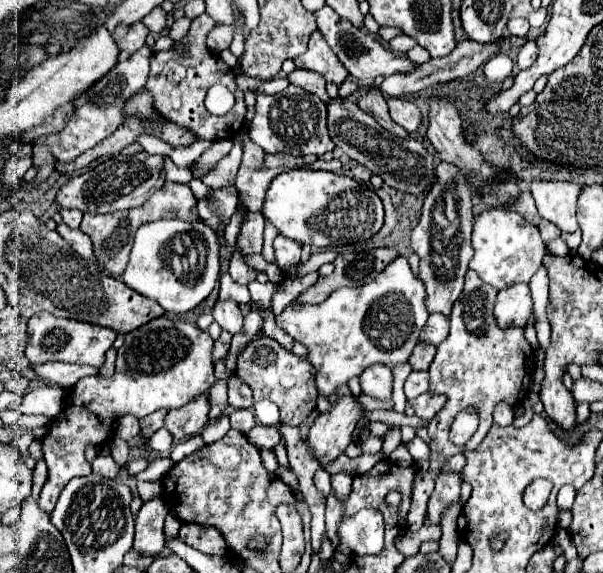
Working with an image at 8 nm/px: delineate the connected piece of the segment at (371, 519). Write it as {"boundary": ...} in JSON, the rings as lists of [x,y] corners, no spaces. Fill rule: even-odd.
{"boundary":[[[359,511],[355,515],[343,515],[339,521],[339,545],[337,551],[351,557],[363,557],[363,555],[379,555],[383,553],[383,515],[379,511]]]}

